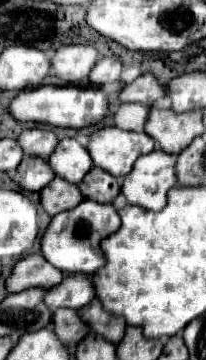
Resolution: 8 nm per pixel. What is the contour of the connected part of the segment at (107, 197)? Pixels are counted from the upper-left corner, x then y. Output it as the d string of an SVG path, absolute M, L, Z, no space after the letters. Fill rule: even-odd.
M91 168L87 176L79 182L79 190L83 198L91 198L95 202L113 202L121 192L121 184L115 176L101 168Z

